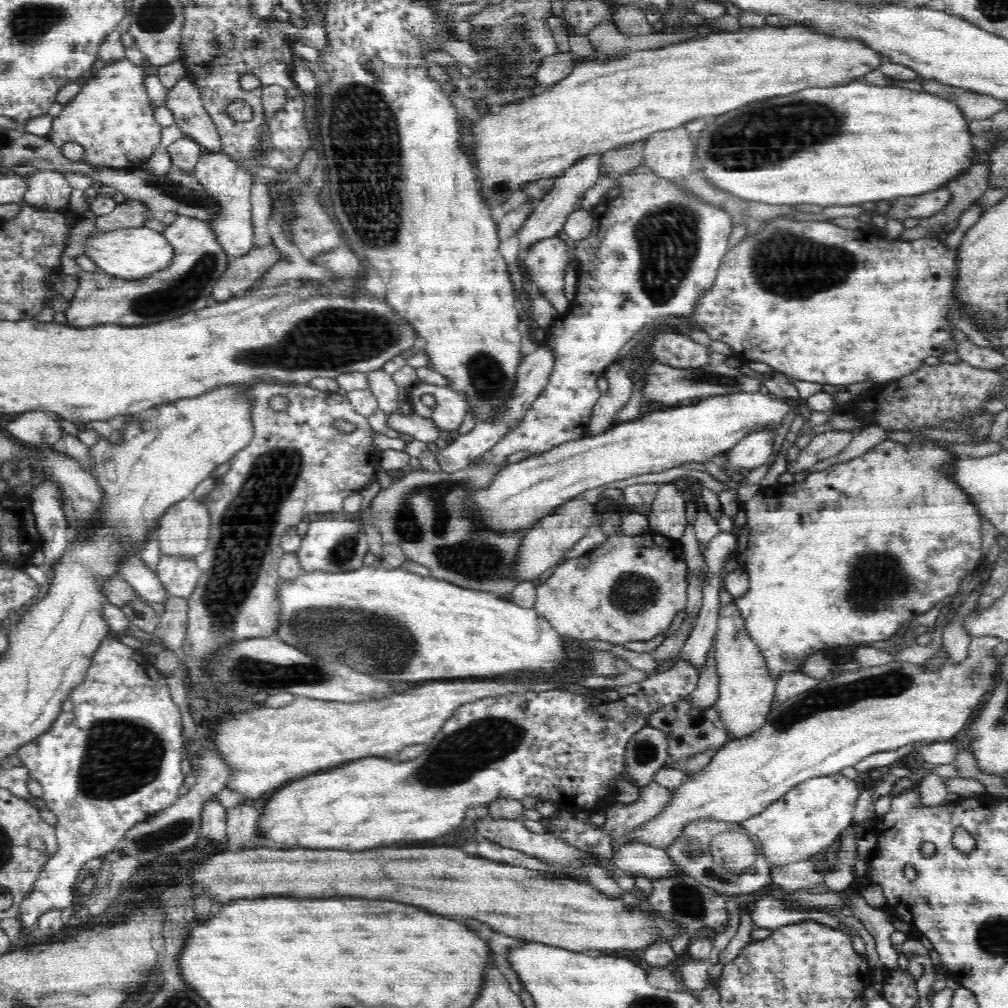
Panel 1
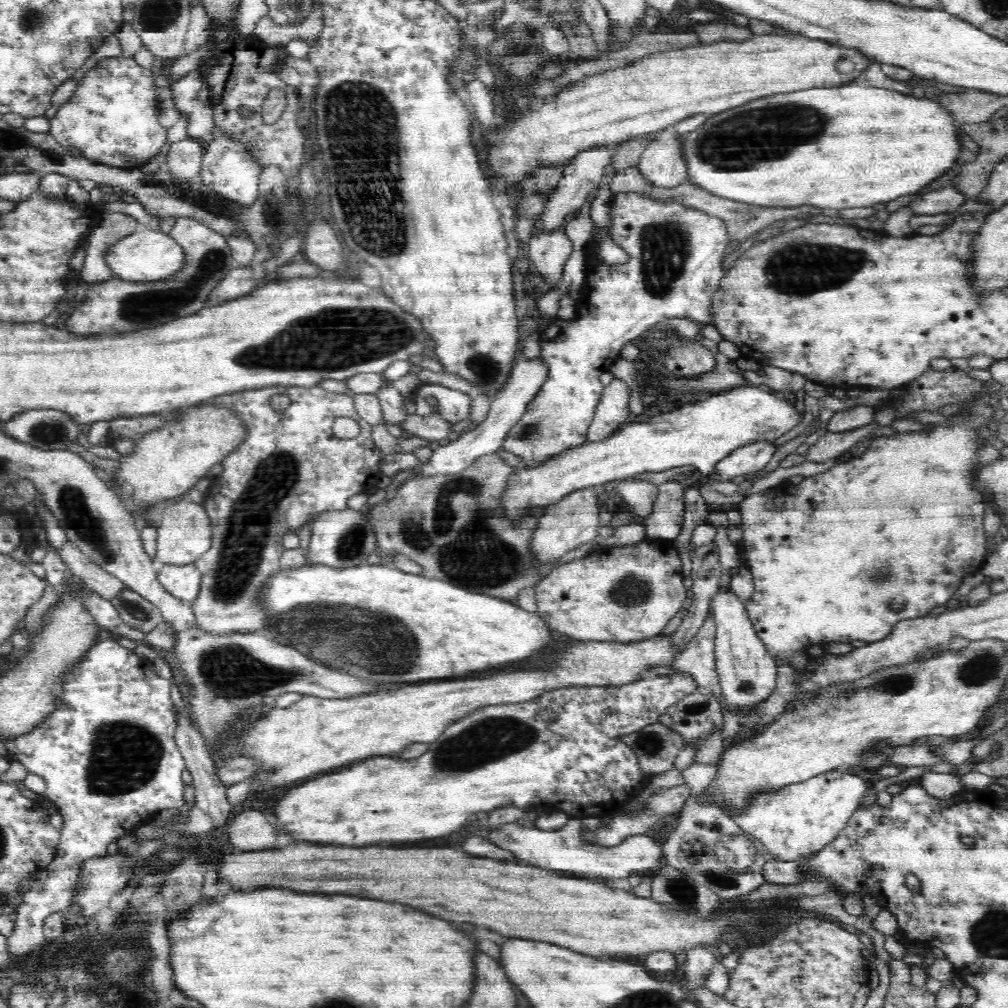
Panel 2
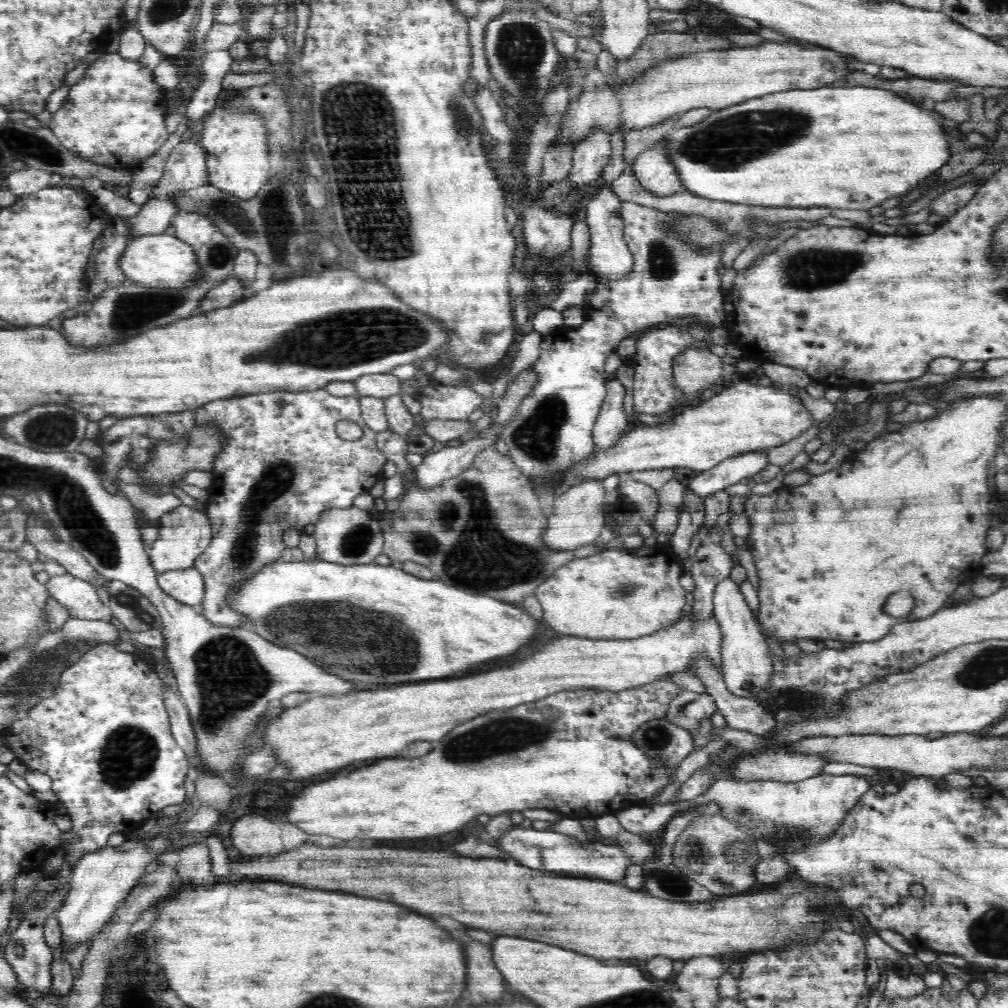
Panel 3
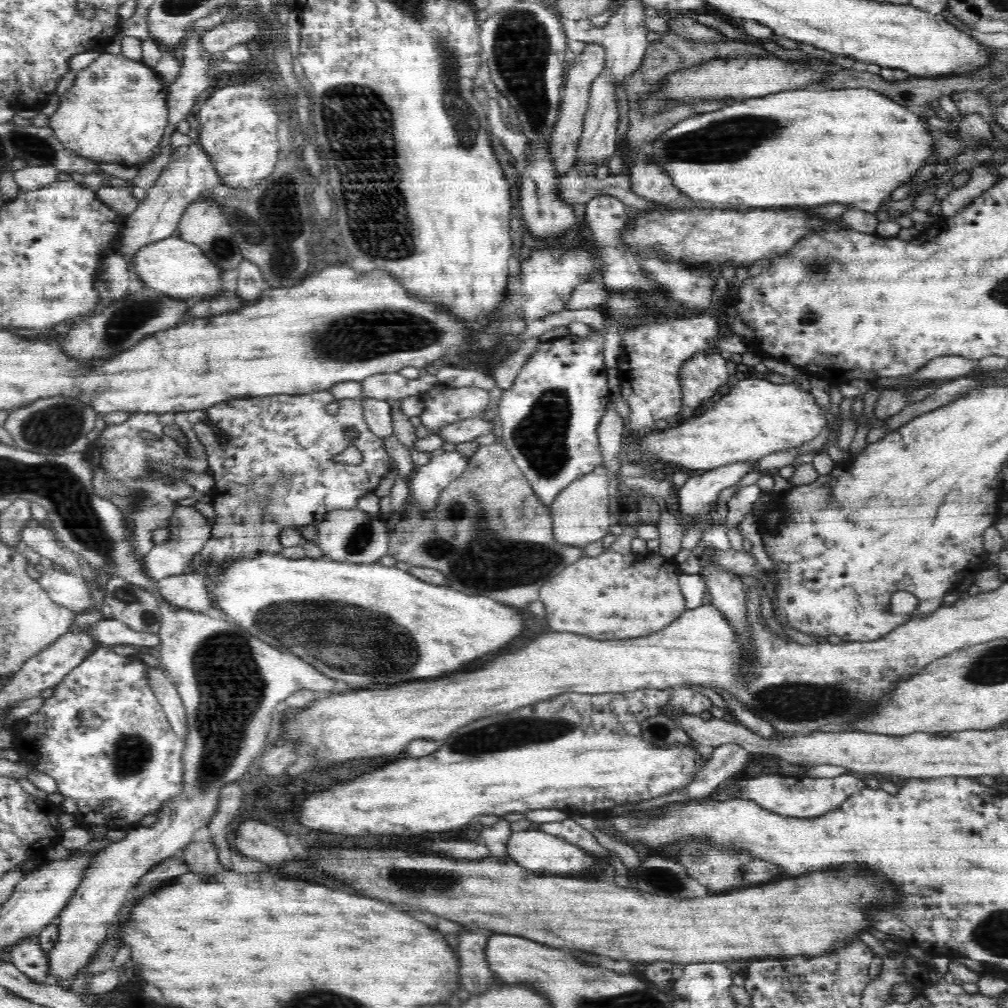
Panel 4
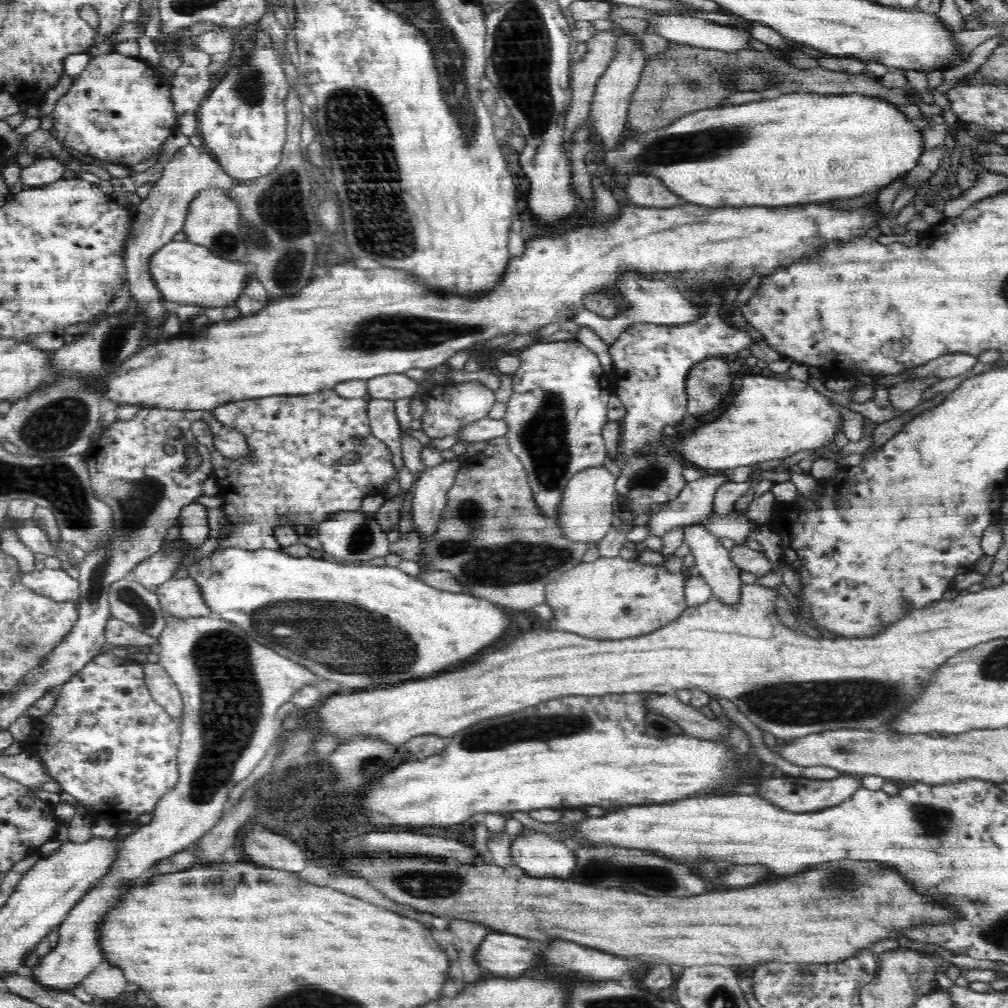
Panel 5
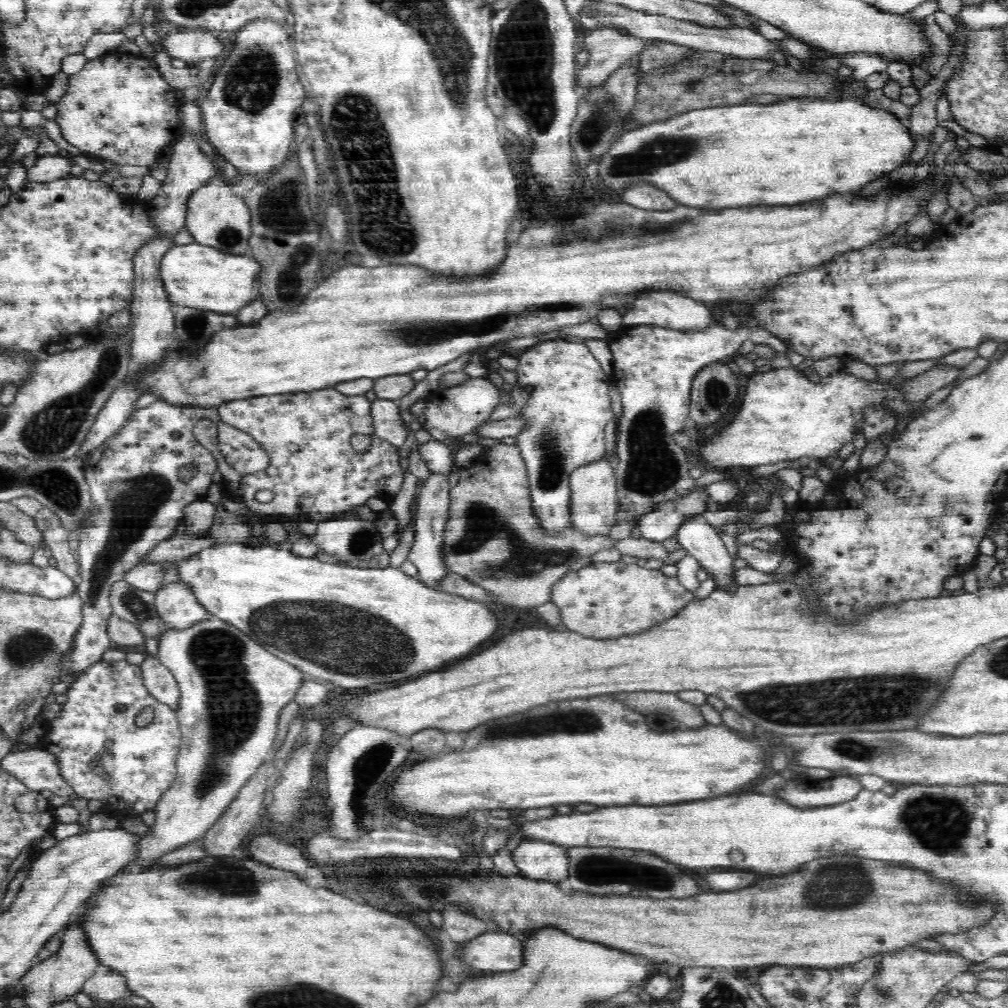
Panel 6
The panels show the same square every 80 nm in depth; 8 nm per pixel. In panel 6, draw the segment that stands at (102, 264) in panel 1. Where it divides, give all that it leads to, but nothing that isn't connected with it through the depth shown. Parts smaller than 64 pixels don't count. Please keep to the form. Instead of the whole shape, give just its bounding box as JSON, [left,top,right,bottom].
[159,243,260,319]

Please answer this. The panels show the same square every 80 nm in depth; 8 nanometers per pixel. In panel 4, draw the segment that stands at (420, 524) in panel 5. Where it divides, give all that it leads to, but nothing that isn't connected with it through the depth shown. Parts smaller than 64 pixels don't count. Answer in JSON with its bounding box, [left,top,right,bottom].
[410,451,468,509]

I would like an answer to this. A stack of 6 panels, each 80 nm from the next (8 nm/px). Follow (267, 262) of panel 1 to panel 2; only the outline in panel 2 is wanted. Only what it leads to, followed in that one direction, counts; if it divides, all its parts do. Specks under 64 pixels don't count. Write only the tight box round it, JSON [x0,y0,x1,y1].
[208,267,256,306]

